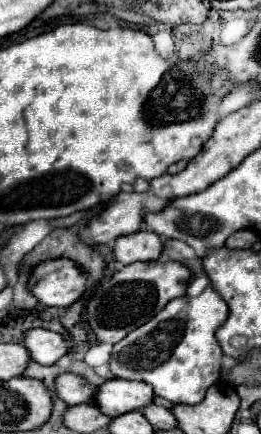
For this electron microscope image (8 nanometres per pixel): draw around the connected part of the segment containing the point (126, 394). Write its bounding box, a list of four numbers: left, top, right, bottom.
[95,378,153,418]

